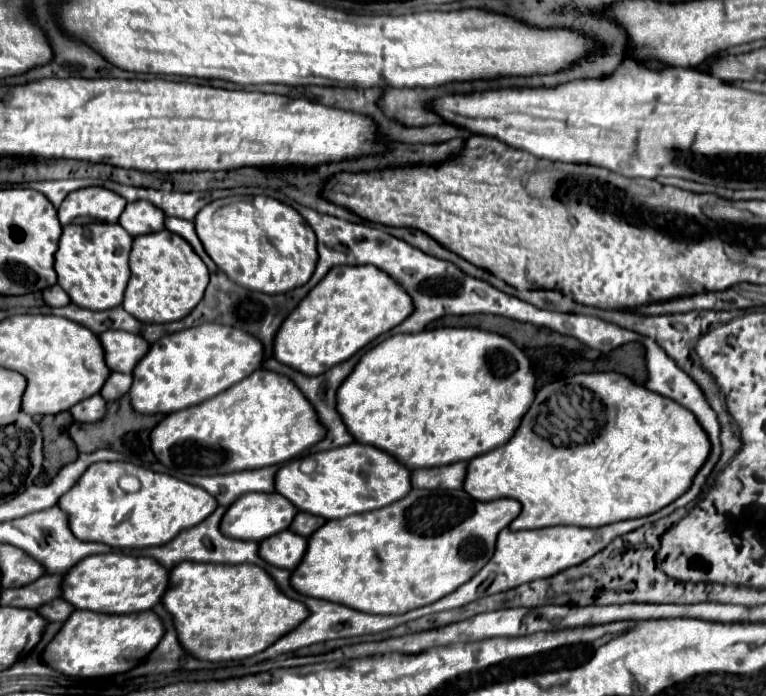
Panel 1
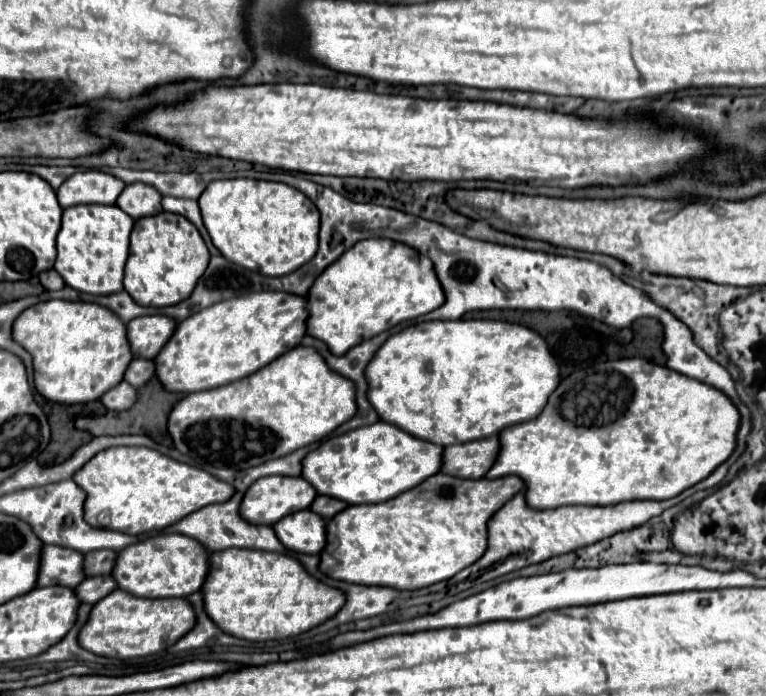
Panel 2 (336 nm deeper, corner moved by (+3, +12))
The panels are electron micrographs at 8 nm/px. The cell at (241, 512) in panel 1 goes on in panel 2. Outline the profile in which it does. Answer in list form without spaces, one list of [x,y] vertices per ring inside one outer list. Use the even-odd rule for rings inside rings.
[[[277,475],[261,477],[245,493],[245,497],[241,501],[241,517],[255,525],[273,525],[289,513],[307,509],[315,497],[317,497],[317,491],[303,477],[281,477],[281,475],[279,477]]]

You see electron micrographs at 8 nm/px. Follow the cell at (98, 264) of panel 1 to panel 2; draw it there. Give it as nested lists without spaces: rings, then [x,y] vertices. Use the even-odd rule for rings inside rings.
[[[77,205],[63,211],[63,225],[57,235],[55,271],[65,283],[81,293],[109,295],[123,291],[123,267],[129,255],[129,233],[133,219],[117,205]]]

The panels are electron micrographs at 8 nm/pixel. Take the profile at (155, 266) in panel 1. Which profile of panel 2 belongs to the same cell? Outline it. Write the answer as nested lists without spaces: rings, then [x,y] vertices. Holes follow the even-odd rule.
[[[159,213],[141,217],[131,231],[129,259],[125,265],[125,291],[139,303],[151,307],[175,305],[191,295],[197,279],[205,273],[209,263],[207,245],[197,227],[175,213]]]

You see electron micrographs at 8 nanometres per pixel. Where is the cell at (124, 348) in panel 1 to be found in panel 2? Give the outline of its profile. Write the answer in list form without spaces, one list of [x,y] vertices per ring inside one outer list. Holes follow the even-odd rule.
[[[165,315],[135,317],[127,323],[127,339],[133,357],[153,359],[175,331],[175,321]]]

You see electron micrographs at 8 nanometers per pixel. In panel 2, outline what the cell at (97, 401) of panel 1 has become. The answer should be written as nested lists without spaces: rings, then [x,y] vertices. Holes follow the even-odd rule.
[[[121,381],[117,387],[109,389],[99,401],[101,401],[109,411],[125,411],[125,409],[129,409],[129,407],[135,403],[135,399],[137,399],[135,389],[133,389],[129,383]]]

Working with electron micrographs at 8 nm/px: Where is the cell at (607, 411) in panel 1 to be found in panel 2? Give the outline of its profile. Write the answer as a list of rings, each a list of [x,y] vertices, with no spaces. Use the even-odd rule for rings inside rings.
[[[641,357],[615,359],[615,361],[599,363],[595,367],[579,369],[579,371],[567,375],[565,379],[561,379],[557,389],[549,395],[549,401],[539,417],[503,429],[499,433],[499,443],[501,443],[499,455],[485,477],[487,479],[497,479],[497,477],[505,477],[505,475],[521,477],[525,481],[525,501],[533,509],[555,509],[561,505],[617,505],[617,503],[635,501],[635,499],[661,501],[661,499],[671,499],[671,497],[679,495],[681,491],[693,487],[695,483],[705,479],[717,465],[721,465],[735,449],[737,429],[739,429],[739,411],[731,403],[731,399],[727,395],[723,395],[721,391],[717,391],[705,383],[699,383],[695,379],[689,379],[681,373],[675,373],[667,367],[655,365],[655,363],[641,359]]]

